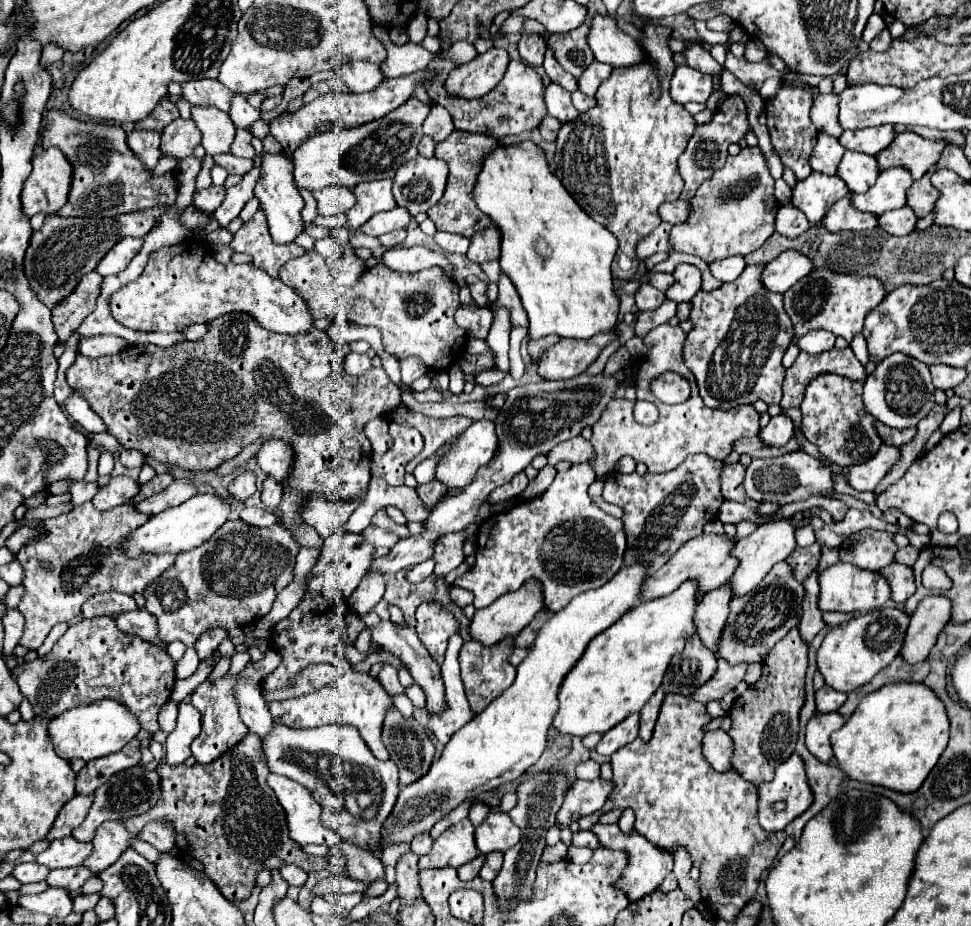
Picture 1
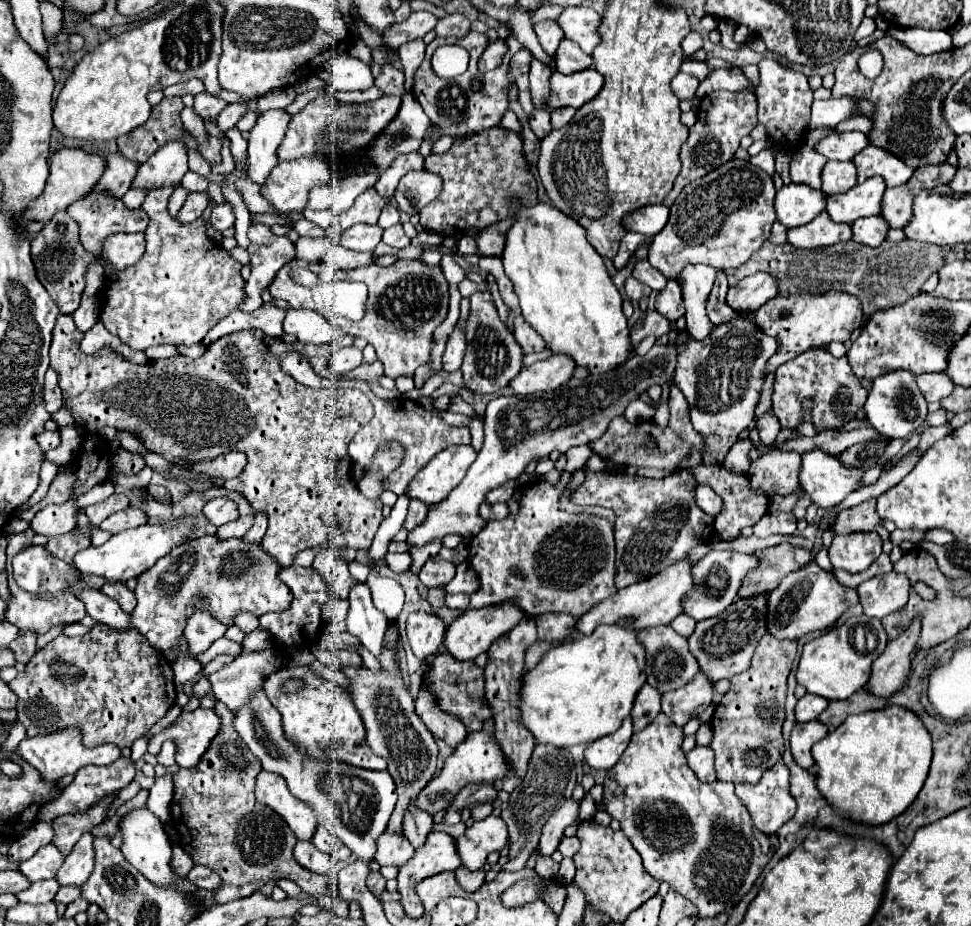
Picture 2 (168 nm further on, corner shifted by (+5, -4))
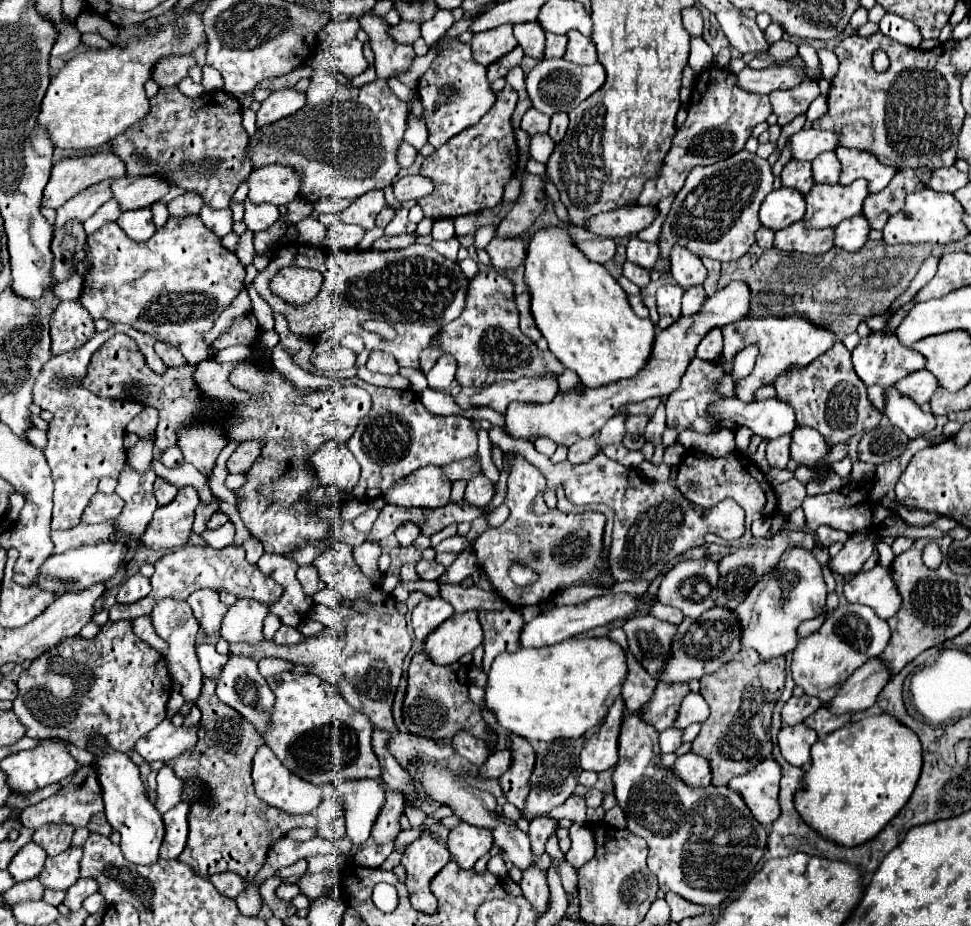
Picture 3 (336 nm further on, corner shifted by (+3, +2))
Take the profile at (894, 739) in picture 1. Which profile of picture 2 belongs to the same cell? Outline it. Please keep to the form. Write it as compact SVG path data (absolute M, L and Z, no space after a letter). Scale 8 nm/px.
M891 706L847 718L843 726L837 726L823 740L819 740L811 748L811 754L817 764L817 790L829 802L829 806L839 816L843 814L843 818L855 824L881 826L899 816L917 798L931 764L931 738L913 712L901 706Z

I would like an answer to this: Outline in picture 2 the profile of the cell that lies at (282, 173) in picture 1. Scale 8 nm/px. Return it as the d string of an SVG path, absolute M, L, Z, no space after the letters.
M267 110L259 114L249 132L249 176L253 182L263 184L263 178L279 164L277 146L287 132L289 120L291 114L285 110Z

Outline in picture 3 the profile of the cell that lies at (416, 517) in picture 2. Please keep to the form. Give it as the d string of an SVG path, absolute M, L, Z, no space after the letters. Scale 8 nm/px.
M401 524L397 528L395 536L397 536L397 540L399 540L401 546L411 546L419 532L421 532L421 528L417 528L417 524Z

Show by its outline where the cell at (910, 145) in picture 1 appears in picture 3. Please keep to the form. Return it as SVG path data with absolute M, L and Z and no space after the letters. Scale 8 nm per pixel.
M839 146L835 150L837 158L843 164L841 180L839 184L851 184L857 178L865 178L869 182L869 192L883 190L889 180L899 172L897 168L889 168L877 160L877 156L871 156L871 152L857 150L857 148L845 148Z

